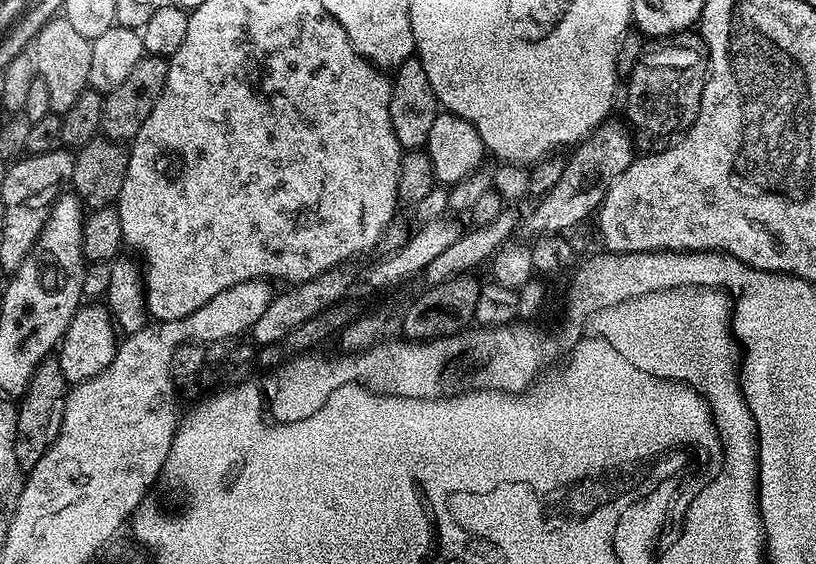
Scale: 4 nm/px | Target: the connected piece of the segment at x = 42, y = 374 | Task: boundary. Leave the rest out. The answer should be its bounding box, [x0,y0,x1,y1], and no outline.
[16,355,70,474]

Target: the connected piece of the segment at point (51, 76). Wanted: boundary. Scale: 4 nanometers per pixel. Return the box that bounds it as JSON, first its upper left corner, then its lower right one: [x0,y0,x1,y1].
[30,18,92,112]

